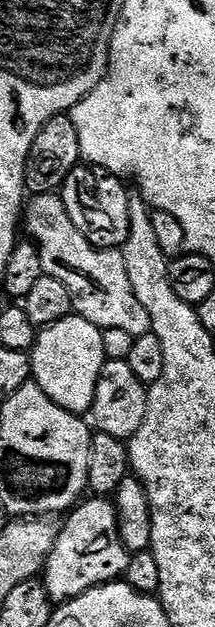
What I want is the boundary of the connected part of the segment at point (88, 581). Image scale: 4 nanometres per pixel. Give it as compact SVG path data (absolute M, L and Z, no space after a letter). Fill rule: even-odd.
M90 496L79 501L65 515L64 521L66 523L61 523L58 538L54 541L52 552L46 558L46 565L40 575L50 601L55 604L71 602L93 586L119 581L126 573L131 556L118 535L118 514L109 497Z

